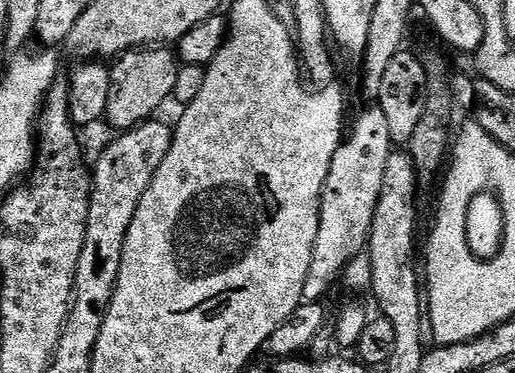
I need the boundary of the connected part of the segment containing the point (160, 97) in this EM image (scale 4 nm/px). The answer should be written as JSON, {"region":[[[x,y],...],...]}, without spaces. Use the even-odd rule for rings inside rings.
{"region":[[[165,46],[132,48],[130,52],[116,57],[109,68],[111,90],[107,93],[107,124],[122,133],[139,127],[145,120],[154,119],[160,113],[157,111],[173,100],[178,67],[178,57]]]}

